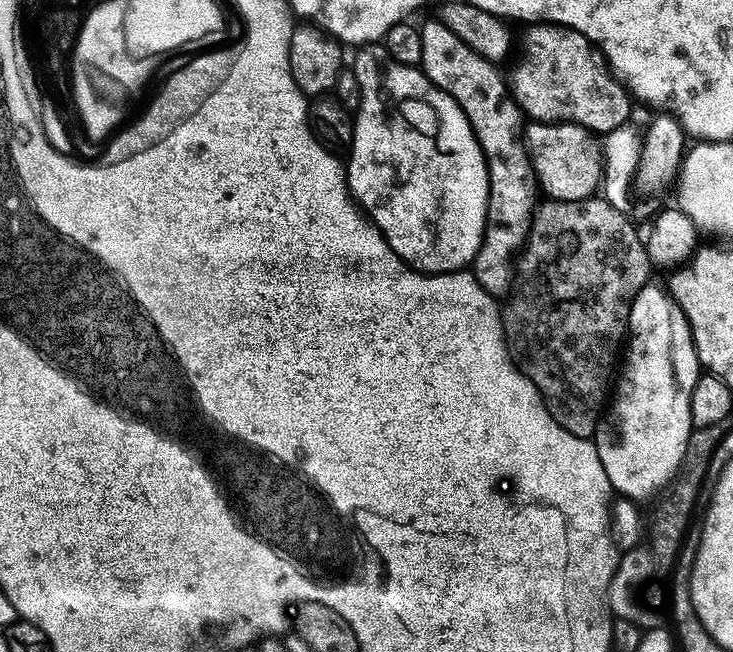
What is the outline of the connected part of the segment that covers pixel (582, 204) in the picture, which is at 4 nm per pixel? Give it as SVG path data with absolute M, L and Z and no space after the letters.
M596 194L589 196L587 200L545 199L532 214L532 224L528 227L528 237L524 239L524 247L520 249L518 259L514 265L512 286L502 304L502 323L504 325L504 342L507 355L511 356L512 363L524 373L528 381L540 392L540 399L543 400L544 405L550 410L550 414L554 419L575 436L592 438L596 435L596 426L602 419L606 401L610 396L610 385L614 380L614 369L618 364L618 353L626 340L630 306L638 292L649 284L651 276L648 275L654 271L654 265L648 258L645 241L642 239L641 234L639 236L636 233L636 228L632 225L630 216L627 211L616 209L608 200Z

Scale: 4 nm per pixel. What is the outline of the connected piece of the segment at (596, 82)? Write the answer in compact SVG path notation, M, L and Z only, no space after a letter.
M557 24L525 28L524 52L528 57L517 62L512 80L510 76L512 98L525 117L532 116L528 118L536 122L581 124L593 134L612 132L629 123L634 101L587 38Z

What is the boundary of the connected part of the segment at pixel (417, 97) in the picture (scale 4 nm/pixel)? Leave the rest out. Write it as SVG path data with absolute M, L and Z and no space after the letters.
M383 43L366 44L355 49L356 57L350 60L350 70L358 78L360 87L360 104L354 109L352 125L352 146L346 152L346 171L348 173L348 190L352 193L359 211L363 212L375 224L378 231L384 235L388 245L398 254L405 264L429 274L441 272L459 272L467 269L475 260L482 246L486 214L488 213L488 163L482 154L482 146L458 102L450 98L419 67L398 62L386 49Z

